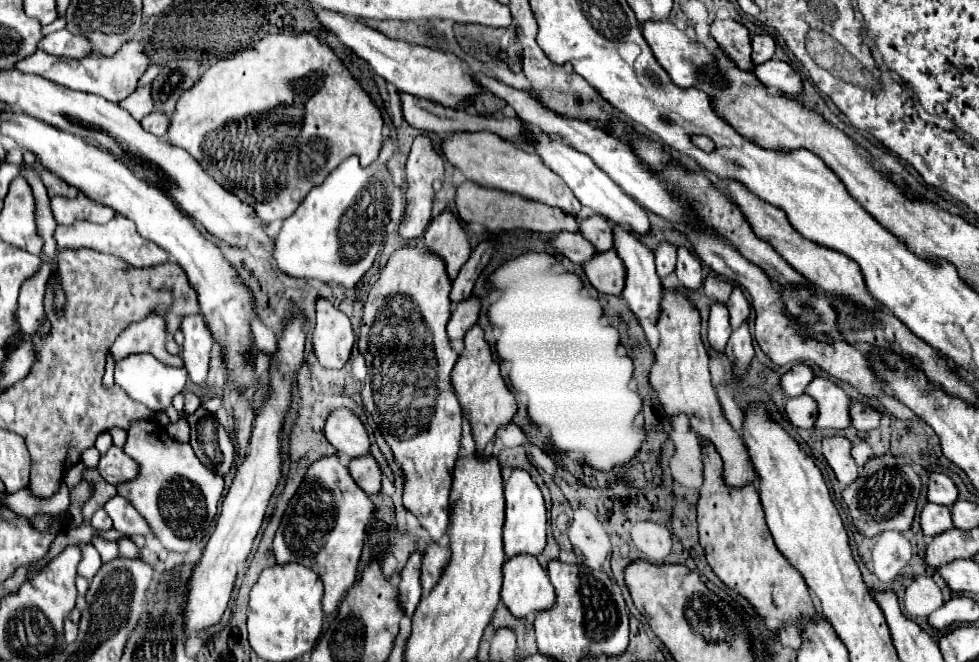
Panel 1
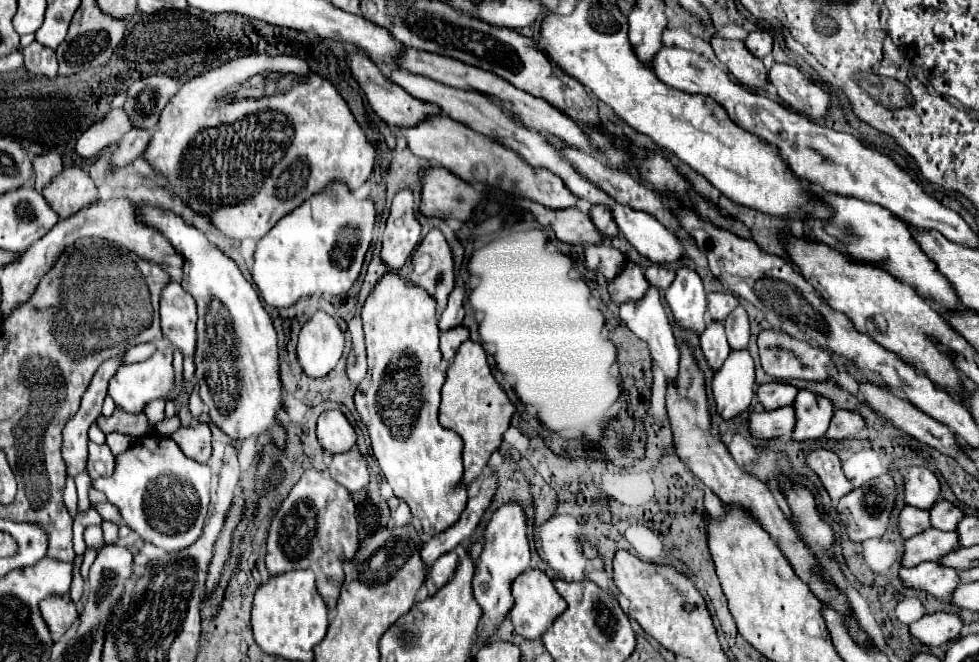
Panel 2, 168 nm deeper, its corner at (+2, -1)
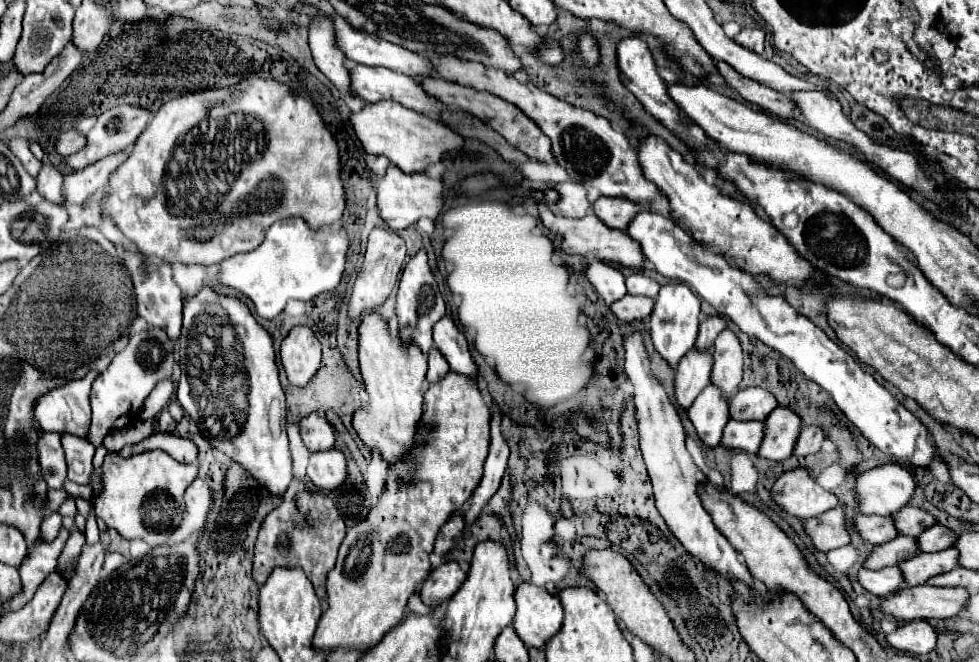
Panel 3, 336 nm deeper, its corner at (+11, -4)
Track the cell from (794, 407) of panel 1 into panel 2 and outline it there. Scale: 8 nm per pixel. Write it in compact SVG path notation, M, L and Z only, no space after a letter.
M786 405L774 411L752 411L750 413L750 431L758 439L790 437L794 431L794 407Z

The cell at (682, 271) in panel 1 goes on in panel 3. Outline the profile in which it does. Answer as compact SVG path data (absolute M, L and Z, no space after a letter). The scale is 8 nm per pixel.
M671 282L667 286L661 286L659 296L655 298L649 330L655 350L671 368L677 368L683 356L693 348L697 340L697 326L699 326L699 298L689 290L689 286L681 282Z

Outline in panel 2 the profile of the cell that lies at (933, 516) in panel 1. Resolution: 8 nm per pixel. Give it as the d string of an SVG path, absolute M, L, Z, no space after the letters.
M904 507L898 519L898 527L904 539L910 539L926 529L930 529L930 511L924 509L914 509L914 507Z

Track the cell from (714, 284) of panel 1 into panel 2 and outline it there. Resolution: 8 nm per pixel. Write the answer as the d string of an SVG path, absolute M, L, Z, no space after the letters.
M708 293L708 313L712 319L724 321L730 313L730 309L734 309L738 305L738 299L732 293Z

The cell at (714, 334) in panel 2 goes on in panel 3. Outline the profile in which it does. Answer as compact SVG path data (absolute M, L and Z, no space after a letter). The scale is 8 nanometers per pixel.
M691 350L679 364L675 372L675 402L679 408L687 410L701 390L709 384L713 356L709 350Z

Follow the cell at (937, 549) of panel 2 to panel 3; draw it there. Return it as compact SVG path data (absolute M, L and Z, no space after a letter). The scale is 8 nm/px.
M897 536L885 544L873 546L871 554L865 558L863 568L879 570L885 566L897 566L901 560L907 560L917 554L917 542L911 536Z

